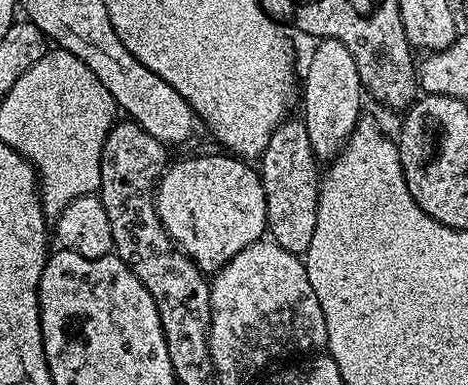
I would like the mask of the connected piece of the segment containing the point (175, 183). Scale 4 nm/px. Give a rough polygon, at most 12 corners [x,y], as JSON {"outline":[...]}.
{"outline":[[229,153],[166,166],[157,216],[216,273],[266,234],[260,174]]}

